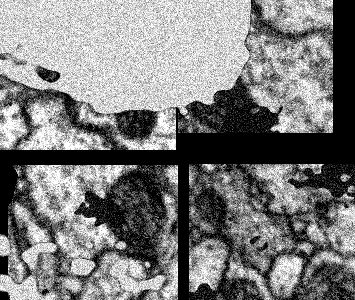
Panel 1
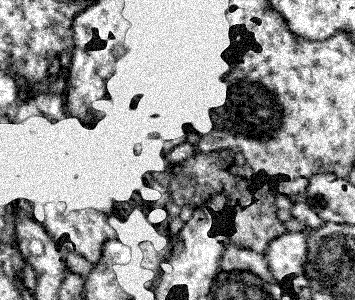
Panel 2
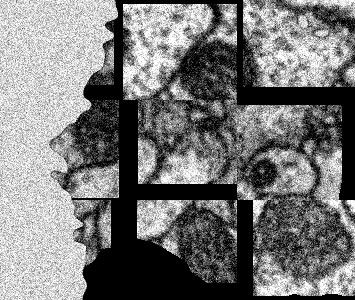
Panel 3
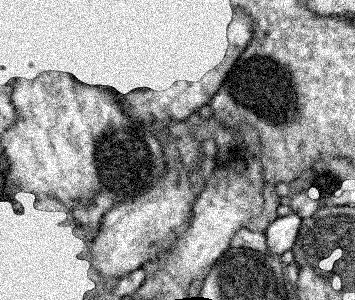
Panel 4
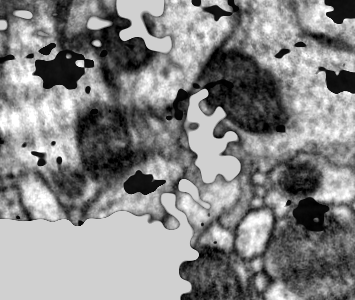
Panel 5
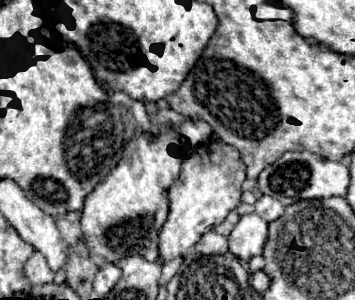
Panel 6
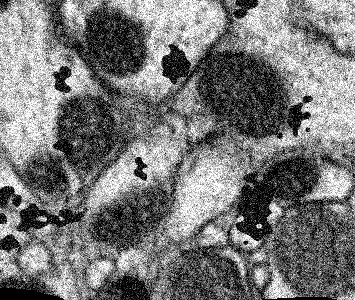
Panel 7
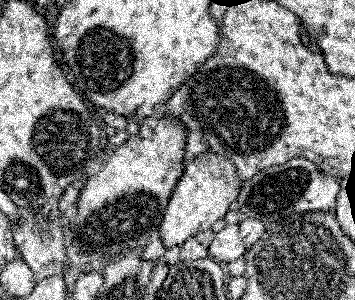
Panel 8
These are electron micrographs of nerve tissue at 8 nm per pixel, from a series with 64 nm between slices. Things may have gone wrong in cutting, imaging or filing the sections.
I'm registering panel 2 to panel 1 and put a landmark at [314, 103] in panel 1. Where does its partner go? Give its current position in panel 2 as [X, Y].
[343, 103]

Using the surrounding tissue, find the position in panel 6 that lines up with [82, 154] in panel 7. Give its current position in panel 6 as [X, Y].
[83, 160]

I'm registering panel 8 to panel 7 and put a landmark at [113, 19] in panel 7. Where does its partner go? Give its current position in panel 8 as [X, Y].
[106, 41]

